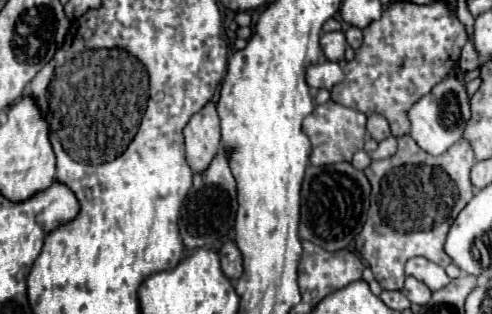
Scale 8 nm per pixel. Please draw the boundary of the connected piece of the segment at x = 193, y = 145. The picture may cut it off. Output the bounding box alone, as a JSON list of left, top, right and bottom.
[184,102,220,172]

